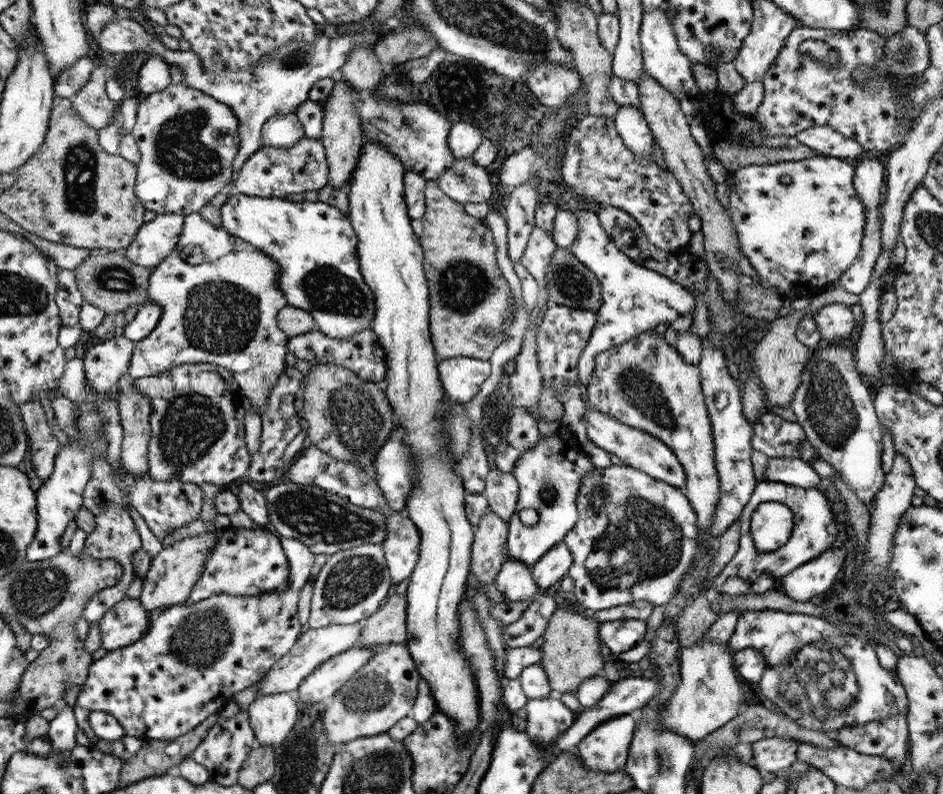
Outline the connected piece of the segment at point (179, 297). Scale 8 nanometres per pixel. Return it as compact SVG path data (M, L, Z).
M199 212L186 215L178 246L164 262L152 269L149 300L162 307L162 316L152 334L136 343L129 373L136 380L158 376L179 364L217 364L233 374L249 407L262 415L269 406L269 396L279 382L280 374L286 368L284 356L289 337L277 320L282 308L288 305L279 284L281 266L268 253L210 223Z

